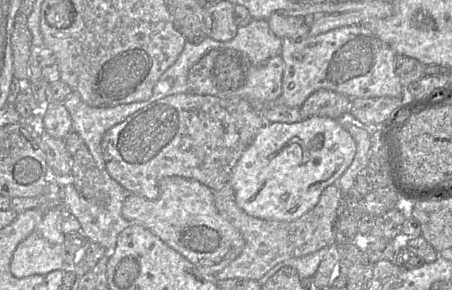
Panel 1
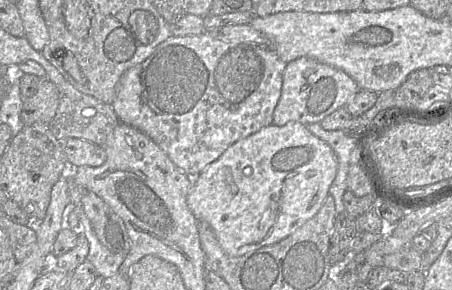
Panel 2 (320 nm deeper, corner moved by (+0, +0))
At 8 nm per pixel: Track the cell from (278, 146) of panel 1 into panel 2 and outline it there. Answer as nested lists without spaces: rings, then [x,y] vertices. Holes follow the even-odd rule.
[[[295,121],[283,126],[271,124],[236,141],[194,177],[187,205],[197,225],[198,221],[207,222],[222,250],[231,257],[239,257],[281,241],[311,219],[328,196],[337,169],[337,157],[332,148],[306,126]]]

